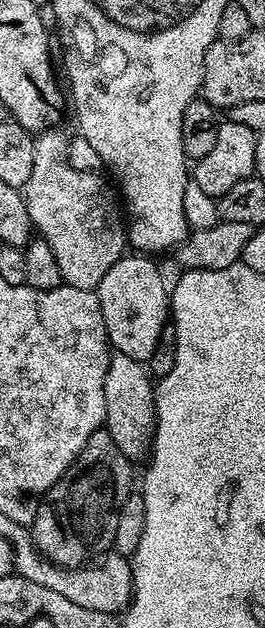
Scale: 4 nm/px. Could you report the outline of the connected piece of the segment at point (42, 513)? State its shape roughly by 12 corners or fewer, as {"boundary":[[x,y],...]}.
{"boundary":[[105,428],[85,440],[29,527],[56,566],[114,547],[131,466]]}

